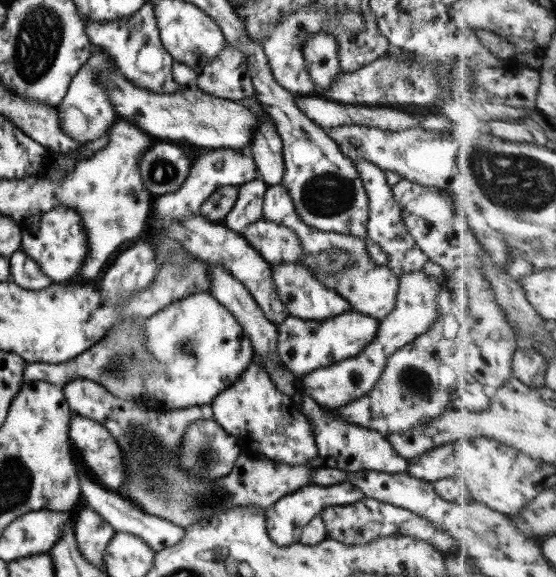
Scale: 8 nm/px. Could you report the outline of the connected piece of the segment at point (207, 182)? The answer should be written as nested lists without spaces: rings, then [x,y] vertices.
[[[207,150],[199,158],[195,158],[195,162],[192,163],[190,172],[179,190],[154,197],[151,215],[163,217],[163,219],[177,219],[177,221],[187,219],[191,215],[200,214],[201,205],[205,199],[209,198],[220,186],[240,186],[257,177],[257,165],[246,150]]]

